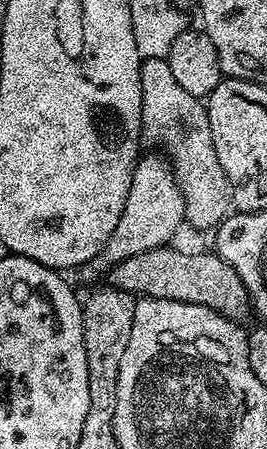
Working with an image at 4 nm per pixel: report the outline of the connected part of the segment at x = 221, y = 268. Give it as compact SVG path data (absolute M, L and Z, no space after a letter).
M173 247L152 249L119 262L111 271L112 287L121 288L141 298L174 300L208 308L210 313L226 316L234 322L244 321L244 316L250 315L248 290L243 286L239 274L235 274L235 270L231 270L231 266L227 266L227 262L223 262L216 251L180 252Z

